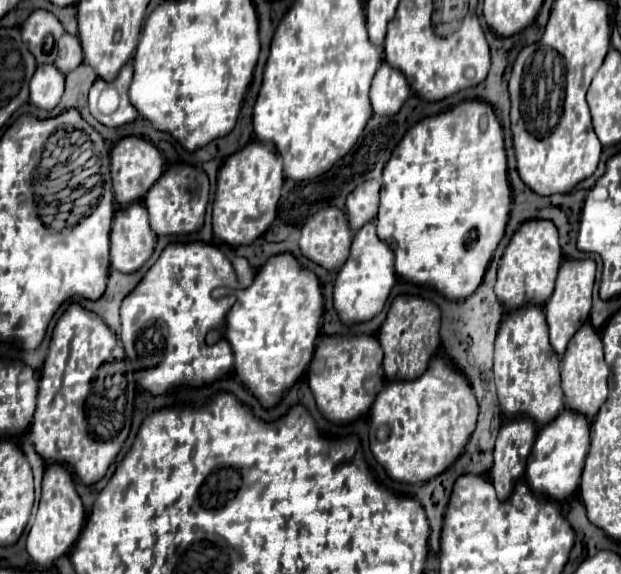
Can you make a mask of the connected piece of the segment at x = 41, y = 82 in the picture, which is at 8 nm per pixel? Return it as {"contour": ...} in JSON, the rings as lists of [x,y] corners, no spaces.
{"contour":[[[55,65],[37,67],[31,83],[31,103],[39,109],[51,111],[61,101],[65,87],[65,75],[57,71]]]}

